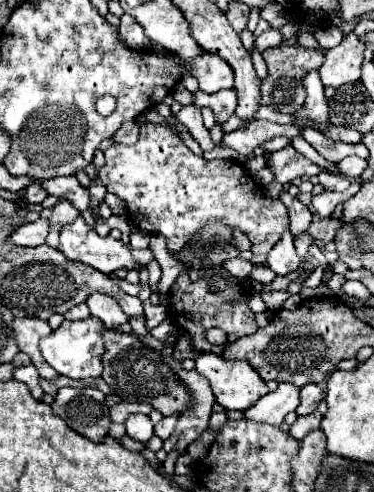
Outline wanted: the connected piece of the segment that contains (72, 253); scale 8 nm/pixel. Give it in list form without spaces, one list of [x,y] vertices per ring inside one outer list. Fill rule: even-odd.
[[[78,216],[74,224],[62,228],[58,250],[68,260],[92,266],[102,274],[110,274],[118,268],[140,268],[122,240],[114,240],[112,236],[100,238],[94,228],[86,226],[82,216]]]

